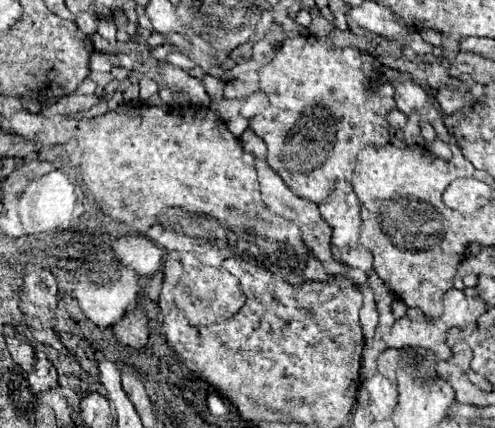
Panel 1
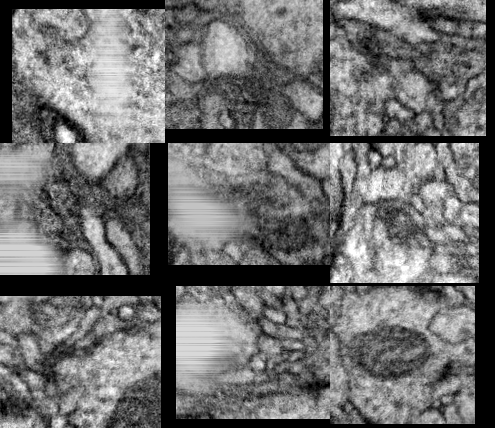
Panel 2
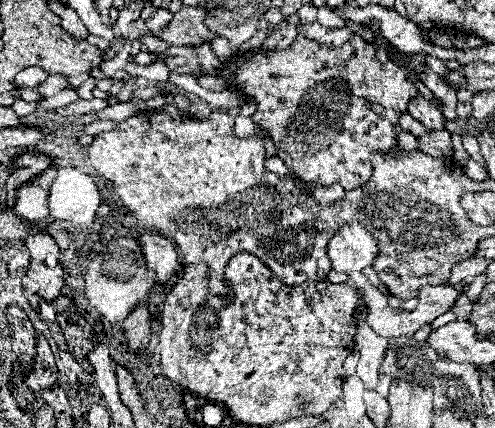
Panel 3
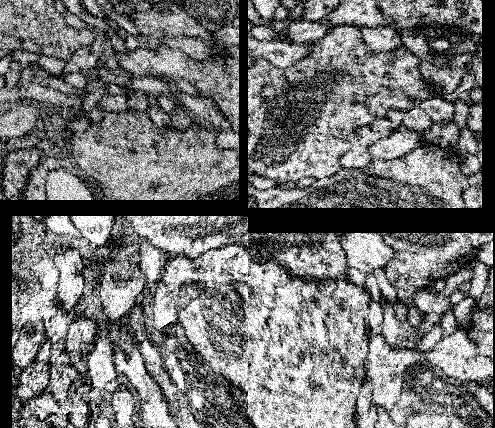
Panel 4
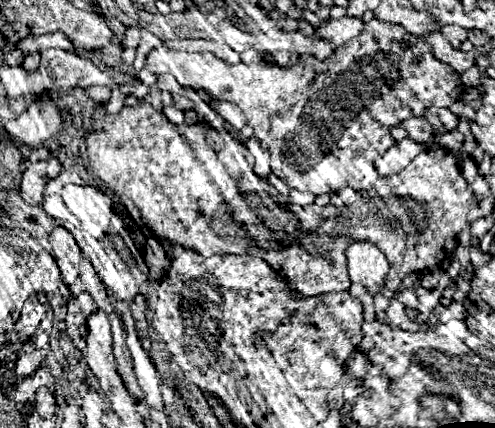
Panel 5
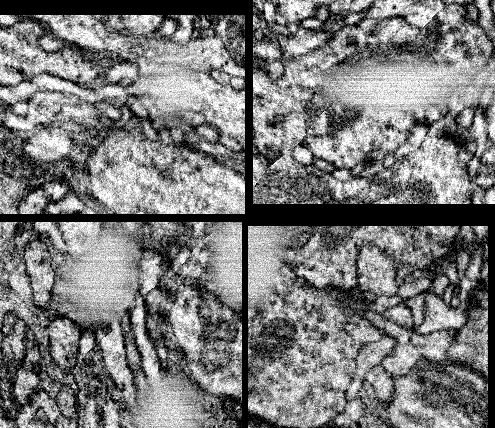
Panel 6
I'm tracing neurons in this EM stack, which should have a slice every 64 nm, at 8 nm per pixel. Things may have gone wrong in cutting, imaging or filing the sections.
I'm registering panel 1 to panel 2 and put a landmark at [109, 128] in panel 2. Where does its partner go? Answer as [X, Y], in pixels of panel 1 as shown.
[264, 399]

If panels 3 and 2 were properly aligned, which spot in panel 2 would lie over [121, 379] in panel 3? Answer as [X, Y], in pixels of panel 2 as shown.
[110, 222]

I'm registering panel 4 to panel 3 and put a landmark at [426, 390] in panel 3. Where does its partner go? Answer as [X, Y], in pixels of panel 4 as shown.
[439, 410]

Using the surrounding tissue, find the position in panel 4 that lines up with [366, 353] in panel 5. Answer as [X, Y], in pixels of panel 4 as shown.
[375, 370]

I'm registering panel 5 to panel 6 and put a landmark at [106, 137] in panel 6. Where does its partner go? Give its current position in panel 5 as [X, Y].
[113, 112]

